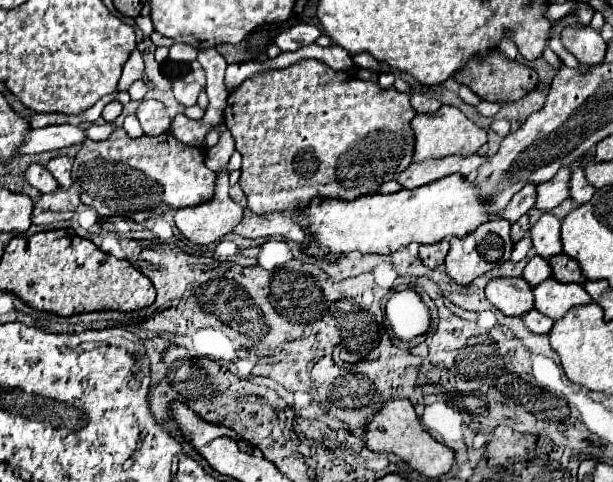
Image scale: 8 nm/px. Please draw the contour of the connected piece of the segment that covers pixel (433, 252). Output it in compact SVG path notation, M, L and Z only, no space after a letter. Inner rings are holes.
M443 240L443 242L431 244L431 246L421 246L419 248L419 258L423 260L425 266L435 268L435 266L441 266L445 262L447 252L449 252L449 242Z

